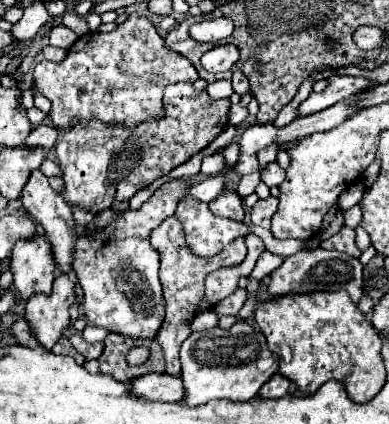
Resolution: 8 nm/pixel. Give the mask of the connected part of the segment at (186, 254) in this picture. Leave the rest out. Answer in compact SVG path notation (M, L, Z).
M175 216L167 218L161 226L157 226L151 236L151 246L159 252L161 256L161 268L159 268L159 280L161 280L161 286L163 286L163 298L167 302L167 314L165 314L165 320L163 320L163 326L159 328L159 334L157 334L157 342L159 346L163 348L163 356L165 356L165 372L171 374L171 376L179 376L181 372L181 364L179 364L179 346L181 342L191 334L189 326L183 324L183 320L187 320L187 316L191 316L195 312L195 306L199 304L201 296L203 296L203 280L209 272L213 270L219 270L223 266L237 266L245 260L247 256L247 246L245 246L245 240L239 238L235 240L233 244L229 244L219 256L211 258L211 260L205 260L205 258L199 258L195 254L191 254L185 246L185 236L183 236L183 228L179 224L179 220Z

